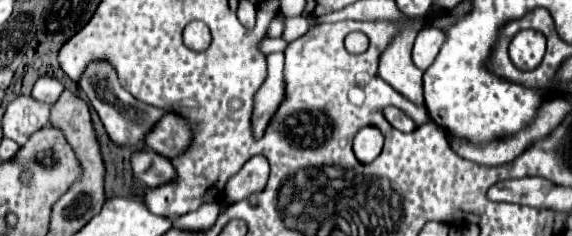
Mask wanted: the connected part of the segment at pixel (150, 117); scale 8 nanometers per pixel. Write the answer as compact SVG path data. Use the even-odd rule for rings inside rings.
M95 60L91 64L87 64L85 72L79 78L79 86L81 90L87 94L89 102L93 104L93 108L97 110L107 134L111 136L111 140L119 146L129 146L129 148L139 148L143 144L145 134L153 128L153 124L157 124L157 120L165 114L165 110L147 106L139 100L135 100L121 84L115 72L115 66L109 64L107 60Z

